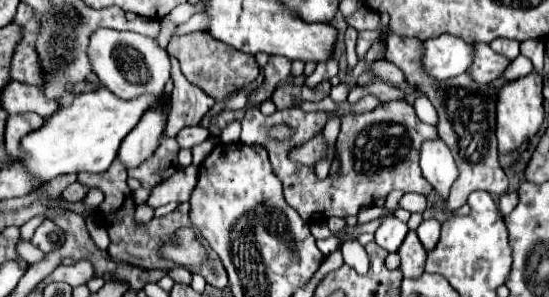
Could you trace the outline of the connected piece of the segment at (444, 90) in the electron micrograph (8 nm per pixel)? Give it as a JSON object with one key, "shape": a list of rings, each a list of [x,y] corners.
{"shape":[[[388,36],[388,48],[386,48],[386,58],[396,64],[404,76],[406,84],[412,86],[414,90],[422,92],[424,96],[430,98],[438,112],[438,132],[440,138],[446,142],[446,146],[452,150],[454,160],[458,164],[460,176],[452,184],[450,198],[446,200],[448,210],[458,210],[460,206],[466,204],[468,196],[474,190],[484,190],[490,194],[504,194],[508,190],[506,184],[506,174],[498,164],[498,152],[496,152],[496,100],[498,100],[498,90],[490,84],[478,84],[470,78],[470,74],[462,74],[450,80],[434,80],[432,76],[426,74],[424,64],[424,46],[420,40],[414,38],[404,38],[404,36]]]}

